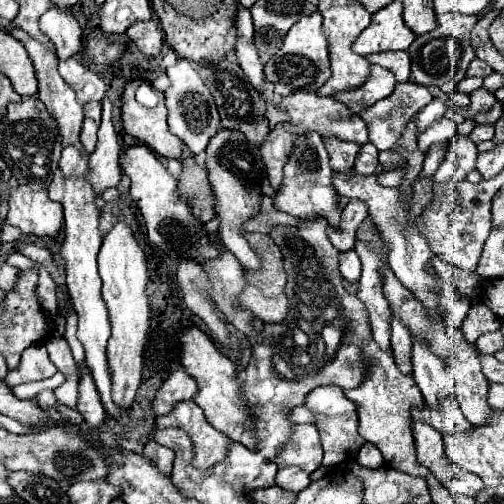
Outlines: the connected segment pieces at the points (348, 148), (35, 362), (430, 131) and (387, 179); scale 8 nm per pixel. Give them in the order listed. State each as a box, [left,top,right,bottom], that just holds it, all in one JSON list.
[[322,137,360,169],[4,343,56,387],[418,117,456,153],[378,169,404,187]]

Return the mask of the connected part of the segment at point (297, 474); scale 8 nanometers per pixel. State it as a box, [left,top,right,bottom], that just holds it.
[276,467,310,491]

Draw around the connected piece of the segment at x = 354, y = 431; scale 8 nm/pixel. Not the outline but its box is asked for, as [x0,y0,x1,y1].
[304,385,366,467]

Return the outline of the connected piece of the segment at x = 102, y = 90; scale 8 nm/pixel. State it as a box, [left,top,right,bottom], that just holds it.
[58,59,106,105]

